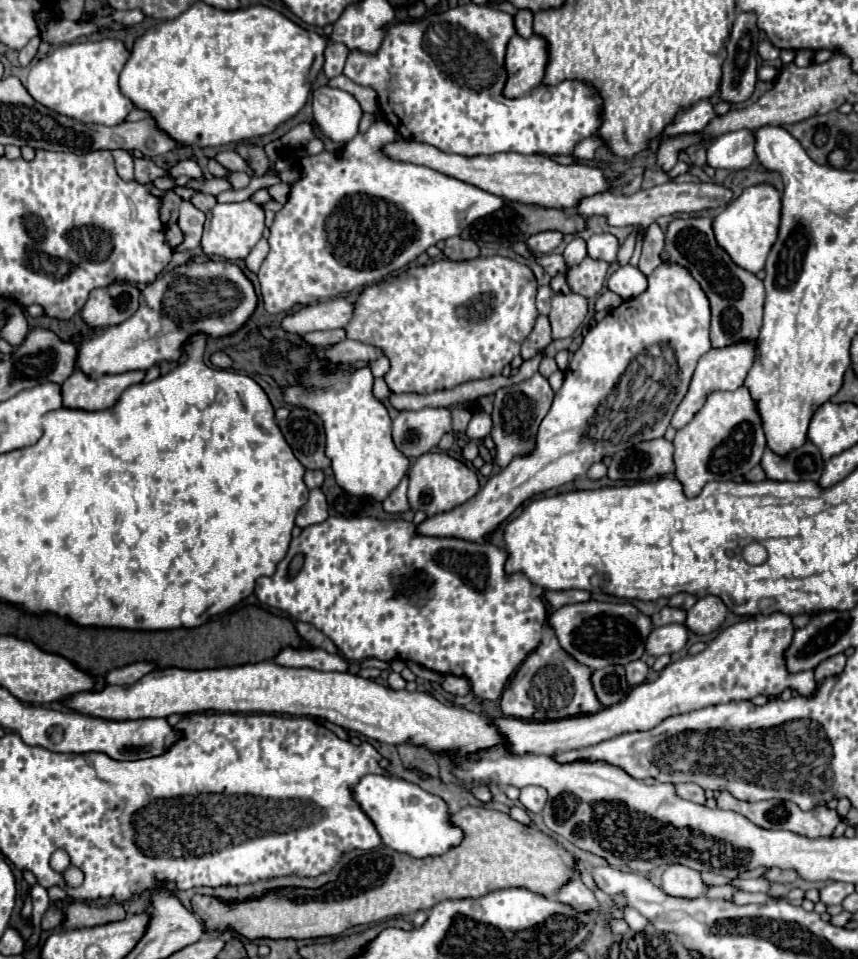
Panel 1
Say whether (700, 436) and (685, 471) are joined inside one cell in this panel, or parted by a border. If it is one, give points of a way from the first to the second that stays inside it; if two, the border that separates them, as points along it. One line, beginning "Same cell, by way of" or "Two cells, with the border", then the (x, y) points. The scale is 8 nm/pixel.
Same cell, by way of (696, 455)

